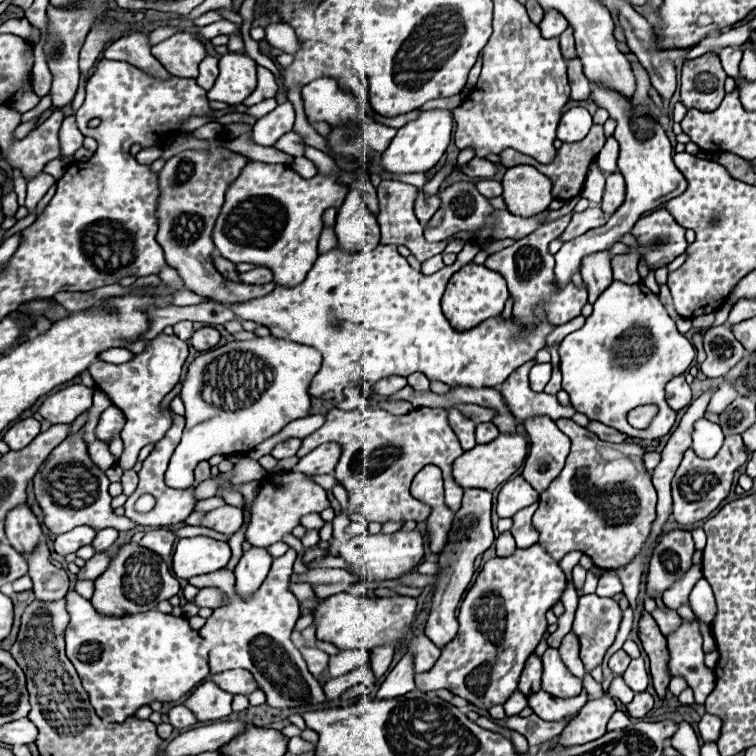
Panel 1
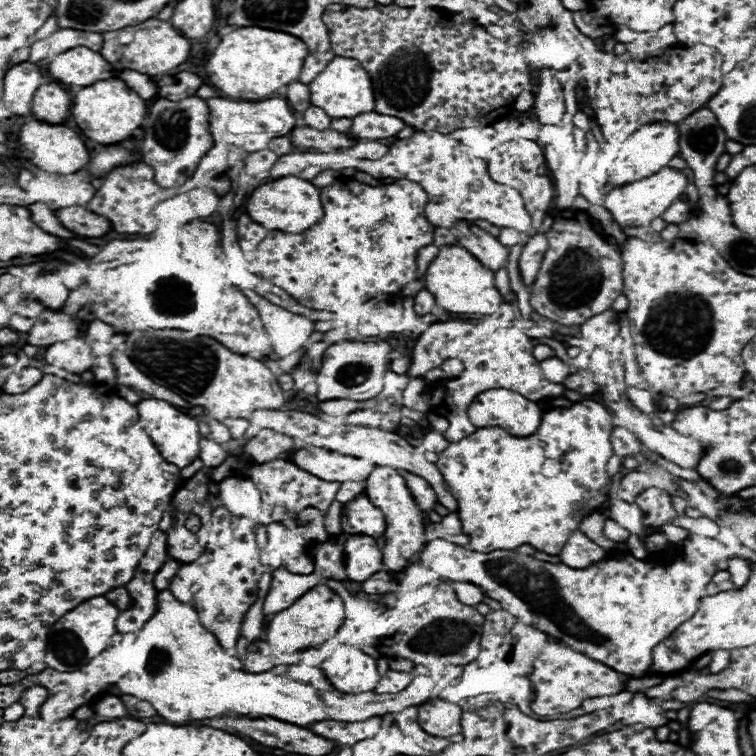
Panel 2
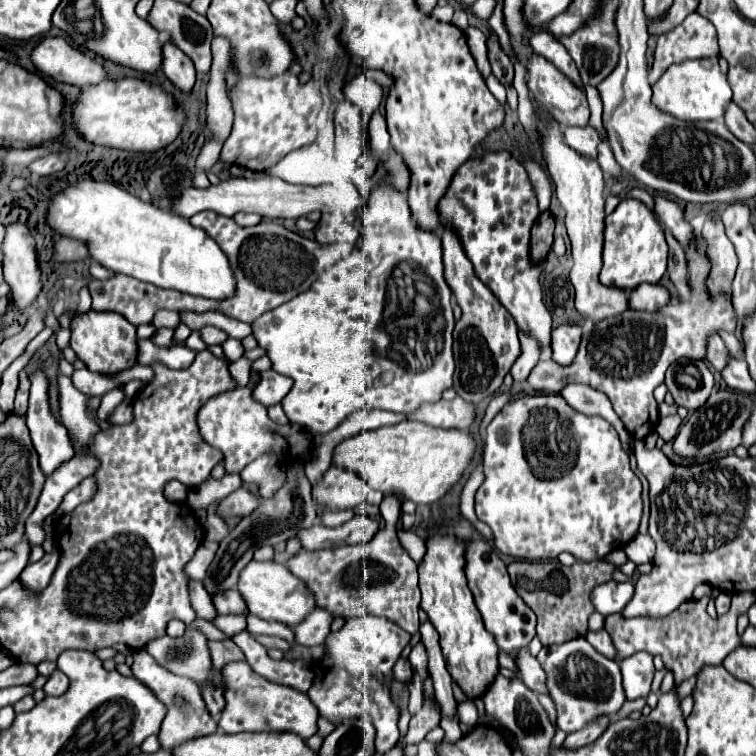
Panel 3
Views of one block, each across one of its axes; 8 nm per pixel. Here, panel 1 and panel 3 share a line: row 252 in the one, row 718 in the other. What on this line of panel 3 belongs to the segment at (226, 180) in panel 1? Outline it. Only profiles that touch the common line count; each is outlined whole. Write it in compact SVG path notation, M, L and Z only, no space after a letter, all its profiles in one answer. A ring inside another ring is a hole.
M134 650L132 656L134 656L134 664L132 664L134 678L138 678L144 686L148 686L156 694L156 698L162 700L168 708L168 714L166 714L160 734L158 734L164 750L172 750L180 742L216 732L216 722L208 714L200 688L194 682L188 682L188 678L176 678L176 674L168 674L168 670L162 670L162 666L156 666L156 660L152 656L148 656L146 650Z

